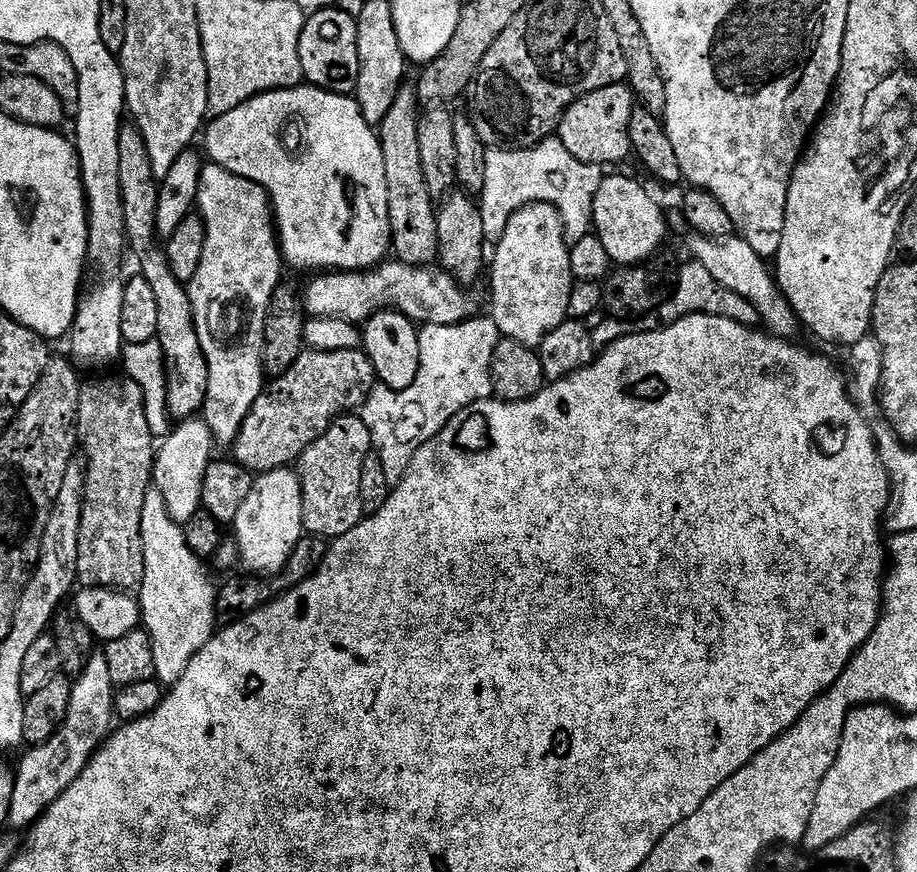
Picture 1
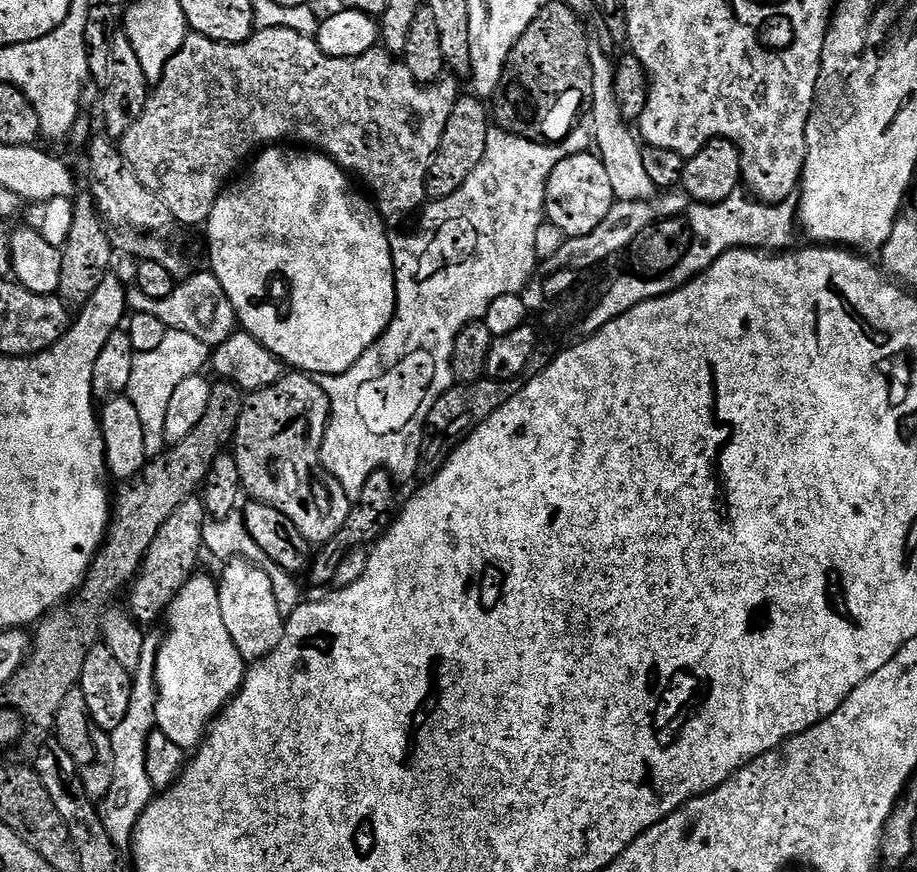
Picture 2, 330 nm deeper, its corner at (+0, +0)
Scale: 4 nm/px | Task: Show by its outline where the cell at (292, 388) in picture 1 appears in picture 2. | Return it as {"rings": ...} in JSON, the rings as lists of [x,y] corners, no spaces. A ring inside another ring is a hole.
{"rings":[[[193,498],[182,502],[166,522],[162,522],[162,530],[154,534],[154,542],[150,542],[150,550],[144,555],[140,571],[130,585],[127,593],[127,611],[133,620],[141,626],[149,626],[156,619],[161,619],[162,613],[171,604],[173,598],[180,592],[186,581],[197,571],[197,564],[204,546],[204,526],[206,513],[204,501]]]}

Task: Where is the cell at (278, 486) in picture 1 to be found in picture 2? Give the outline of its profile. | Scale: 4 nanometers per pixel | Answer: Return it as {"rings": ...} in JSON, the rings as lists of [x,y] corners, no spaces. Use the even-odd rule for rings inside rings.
{"rings":[[[231,559],[223,568],[224,573],[218,576],[222,622],[226,622],[226,630],[230,630],[230,638],[234,638],[234,646],[238,646],[244,661],[264,660],[278,646],[286,619],[278,612],[270,578],[258,566],[242,559]]]}

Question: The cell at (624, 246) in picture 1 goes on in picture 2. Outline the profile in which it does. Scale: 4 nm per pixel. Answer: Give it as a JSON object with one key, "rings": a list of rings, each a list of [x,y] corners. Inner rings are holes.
{"rings":[[[591,151],[580,152],[554,166],[546,182],[544,214],[547,223],[558,226],[565,237],[581,236],[590,234],[590,230],[594,230],[594,226],[598,226],[598,222],[610,214],[615,200],[614,190],[610,190],[610,177],[607,176],[606,166],[602,166],[599,155]]]}

